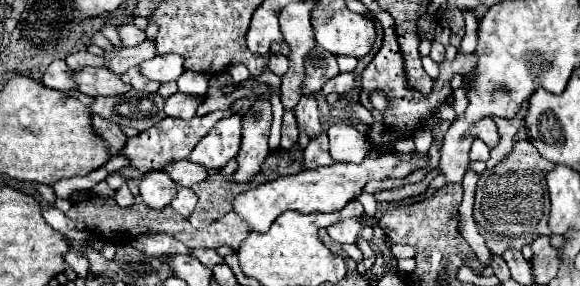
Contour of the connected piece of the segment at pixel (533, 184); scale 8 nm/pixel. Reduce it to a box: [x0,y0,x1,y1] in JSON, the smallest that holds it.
[473,140,555,254]

